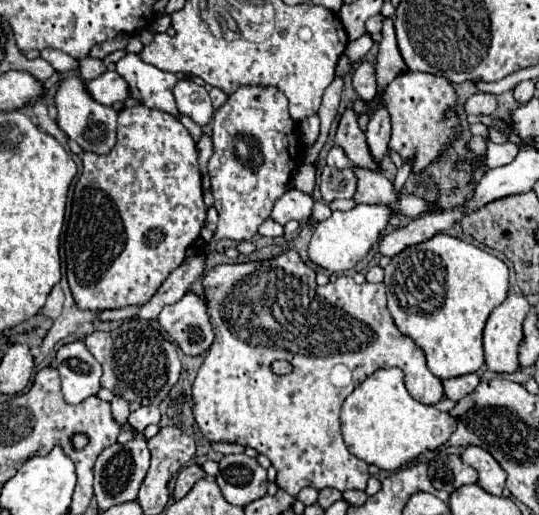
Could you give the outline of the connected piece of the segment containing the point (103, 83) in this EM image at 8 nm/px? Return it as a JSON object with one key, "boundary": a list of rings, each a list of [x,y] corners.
{"boundary":[[[104,72],[102,76],[88,82],[86,86],[92,98],[96,98],[96,102],[106,106],[112,106],[114,102],[124,102],[126,98],[130,98],[130,88],[118,72]]]}

